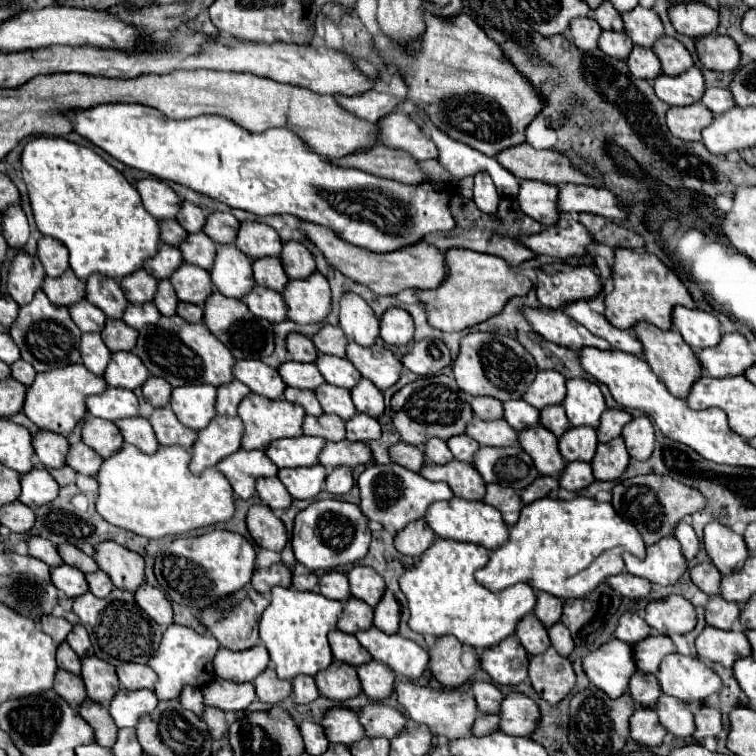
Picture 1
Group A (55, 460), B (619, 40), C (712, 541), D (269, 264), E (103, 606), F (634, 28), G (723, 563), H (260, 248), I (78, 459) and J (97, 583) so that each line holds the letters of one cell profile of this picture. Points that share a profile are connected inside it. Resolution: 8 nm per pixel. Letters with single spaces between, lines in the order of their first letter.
A
B
C G
D
E
F
H
I
J

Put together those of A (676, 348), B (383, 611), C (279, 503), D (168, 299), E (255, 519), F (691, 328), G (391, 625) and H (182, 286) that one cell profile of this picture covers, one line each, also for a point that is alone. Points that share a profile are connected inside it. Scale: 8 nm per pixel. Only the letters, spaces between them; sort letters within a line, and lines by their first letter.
A
B G
C
D
E
F
H

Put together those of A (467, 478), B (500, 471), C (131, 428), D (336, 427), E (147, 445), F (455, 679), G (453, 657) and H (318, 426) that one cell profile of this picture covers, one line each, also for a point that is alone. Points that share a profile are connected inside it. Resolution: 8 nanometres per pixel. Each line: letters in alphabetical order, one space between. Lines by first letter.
A
B
C E
D H
F G

